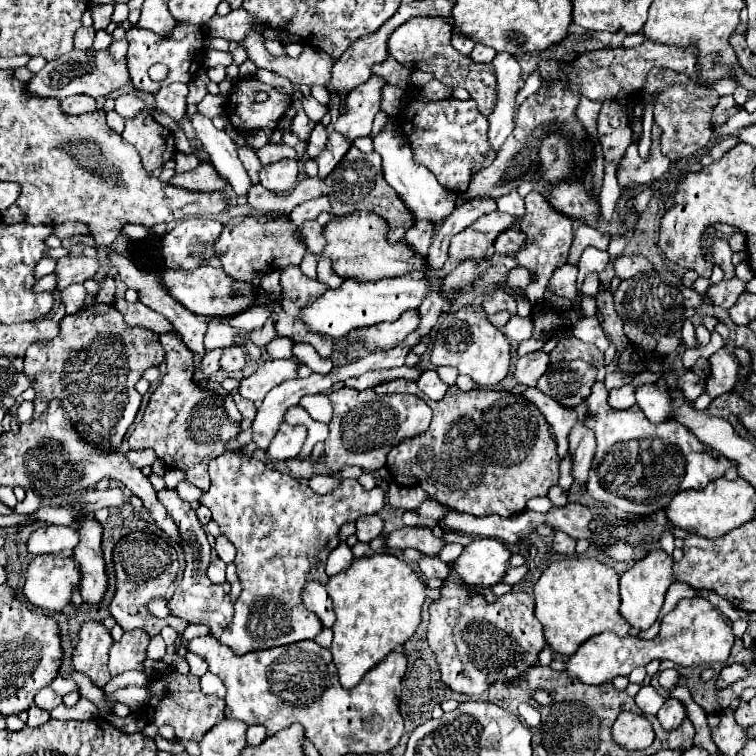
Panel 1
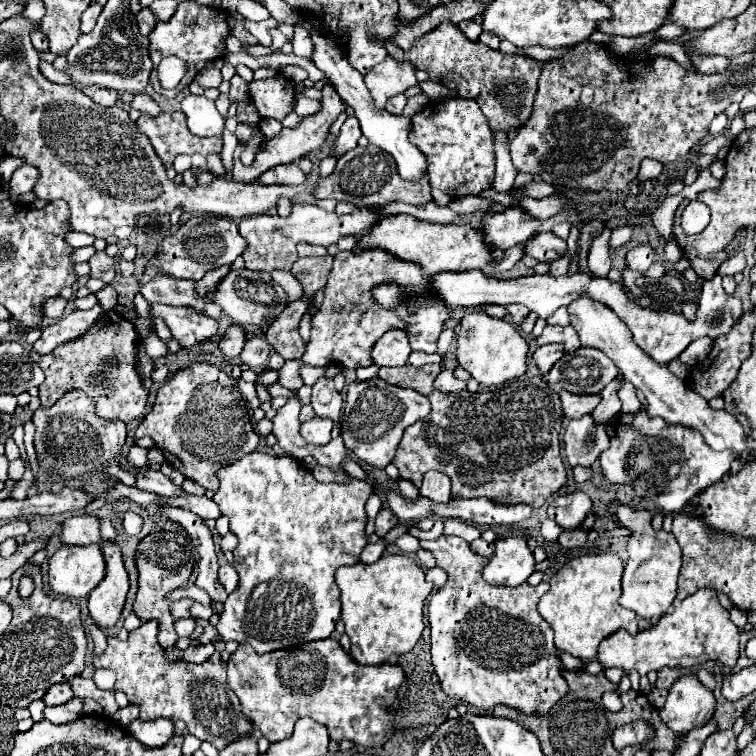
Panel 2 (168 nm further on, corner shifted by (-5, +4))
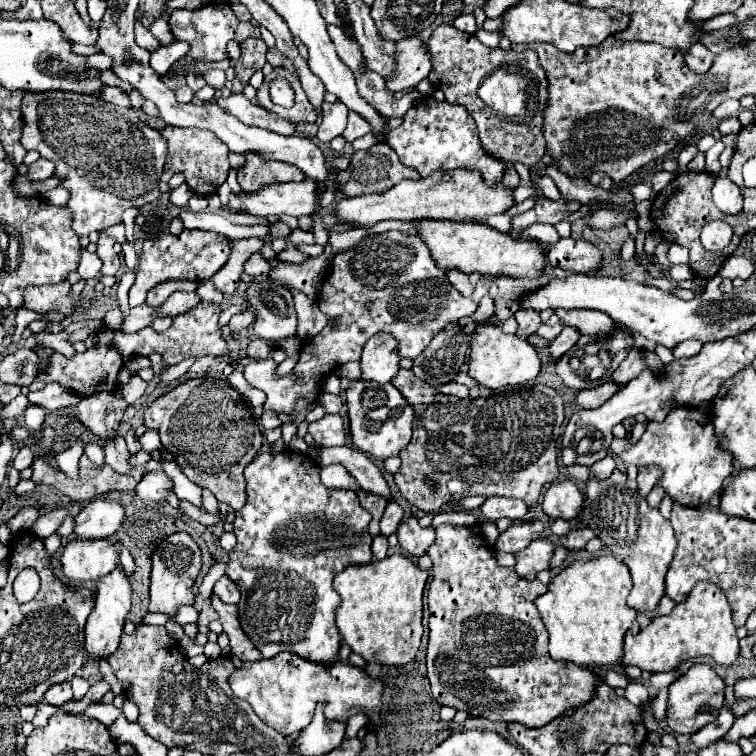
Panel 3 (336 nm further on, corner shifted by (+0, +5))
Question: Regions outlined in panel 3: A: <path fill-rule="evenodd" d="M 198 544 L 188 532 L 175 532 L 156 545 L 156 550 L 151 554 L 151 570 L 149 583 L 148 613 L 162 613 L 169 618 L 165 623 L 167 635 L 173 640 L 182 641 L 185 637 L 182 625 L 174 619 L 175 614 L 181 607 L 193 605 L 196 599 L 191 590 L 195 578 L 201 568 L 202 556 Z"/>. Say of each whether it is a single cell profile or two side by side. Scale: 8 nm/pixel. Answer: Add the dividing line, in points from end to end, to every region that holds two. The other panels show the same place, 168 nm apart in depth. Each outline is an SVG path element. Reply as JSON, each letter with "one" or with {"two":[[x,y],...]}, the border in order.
{"A":"one"}

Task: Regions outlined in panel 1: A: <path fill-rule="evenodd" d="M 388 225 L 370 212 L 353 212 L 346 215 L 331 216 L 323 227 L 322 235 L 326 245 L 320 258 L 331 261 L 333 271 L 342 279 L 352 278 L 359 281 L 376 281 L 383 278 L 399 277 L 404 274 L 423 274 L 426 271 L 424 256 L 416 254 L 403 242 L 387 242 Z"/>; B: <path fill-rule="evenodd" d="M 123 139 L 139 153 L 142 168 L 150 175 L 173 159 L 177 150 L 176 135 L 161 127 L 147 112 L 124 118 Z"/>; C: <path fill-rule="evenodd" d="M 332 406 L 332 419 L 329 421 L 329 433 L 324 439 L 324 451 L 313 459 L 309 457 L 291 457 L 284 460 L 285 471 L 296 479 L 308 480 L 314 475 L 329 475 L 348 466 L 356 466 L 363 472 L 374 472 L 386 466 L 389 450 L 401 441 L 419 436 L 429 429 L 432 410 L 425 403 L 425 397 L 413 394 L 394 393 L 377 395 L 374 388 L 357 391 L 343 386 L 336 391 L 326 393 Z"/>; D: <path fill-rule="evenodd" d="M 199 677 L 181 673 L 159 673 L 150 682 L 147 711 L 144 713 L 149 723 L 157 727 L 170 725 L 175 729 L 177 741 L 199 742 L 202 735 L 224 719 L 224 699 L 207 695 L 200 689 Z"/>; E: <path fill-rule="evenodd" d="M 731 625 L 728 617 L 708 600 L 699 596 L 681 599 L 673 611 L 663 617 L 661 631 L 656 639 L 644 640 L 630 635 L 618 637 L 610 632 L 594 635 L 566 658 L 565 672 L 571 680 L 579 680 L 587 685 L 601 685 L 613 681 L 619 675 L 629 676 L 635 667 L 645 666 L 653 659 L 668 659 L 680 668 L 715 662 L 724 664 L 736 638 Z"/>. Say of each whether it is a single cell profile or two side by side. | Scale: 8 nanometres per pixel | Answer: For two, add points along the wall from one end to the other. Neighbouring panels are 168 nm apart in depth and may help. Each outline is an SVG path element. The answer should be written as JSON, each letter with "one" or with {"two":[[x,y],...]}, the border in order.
{"A":"one","B":"one","C":"one","D":"one","E":"one"}

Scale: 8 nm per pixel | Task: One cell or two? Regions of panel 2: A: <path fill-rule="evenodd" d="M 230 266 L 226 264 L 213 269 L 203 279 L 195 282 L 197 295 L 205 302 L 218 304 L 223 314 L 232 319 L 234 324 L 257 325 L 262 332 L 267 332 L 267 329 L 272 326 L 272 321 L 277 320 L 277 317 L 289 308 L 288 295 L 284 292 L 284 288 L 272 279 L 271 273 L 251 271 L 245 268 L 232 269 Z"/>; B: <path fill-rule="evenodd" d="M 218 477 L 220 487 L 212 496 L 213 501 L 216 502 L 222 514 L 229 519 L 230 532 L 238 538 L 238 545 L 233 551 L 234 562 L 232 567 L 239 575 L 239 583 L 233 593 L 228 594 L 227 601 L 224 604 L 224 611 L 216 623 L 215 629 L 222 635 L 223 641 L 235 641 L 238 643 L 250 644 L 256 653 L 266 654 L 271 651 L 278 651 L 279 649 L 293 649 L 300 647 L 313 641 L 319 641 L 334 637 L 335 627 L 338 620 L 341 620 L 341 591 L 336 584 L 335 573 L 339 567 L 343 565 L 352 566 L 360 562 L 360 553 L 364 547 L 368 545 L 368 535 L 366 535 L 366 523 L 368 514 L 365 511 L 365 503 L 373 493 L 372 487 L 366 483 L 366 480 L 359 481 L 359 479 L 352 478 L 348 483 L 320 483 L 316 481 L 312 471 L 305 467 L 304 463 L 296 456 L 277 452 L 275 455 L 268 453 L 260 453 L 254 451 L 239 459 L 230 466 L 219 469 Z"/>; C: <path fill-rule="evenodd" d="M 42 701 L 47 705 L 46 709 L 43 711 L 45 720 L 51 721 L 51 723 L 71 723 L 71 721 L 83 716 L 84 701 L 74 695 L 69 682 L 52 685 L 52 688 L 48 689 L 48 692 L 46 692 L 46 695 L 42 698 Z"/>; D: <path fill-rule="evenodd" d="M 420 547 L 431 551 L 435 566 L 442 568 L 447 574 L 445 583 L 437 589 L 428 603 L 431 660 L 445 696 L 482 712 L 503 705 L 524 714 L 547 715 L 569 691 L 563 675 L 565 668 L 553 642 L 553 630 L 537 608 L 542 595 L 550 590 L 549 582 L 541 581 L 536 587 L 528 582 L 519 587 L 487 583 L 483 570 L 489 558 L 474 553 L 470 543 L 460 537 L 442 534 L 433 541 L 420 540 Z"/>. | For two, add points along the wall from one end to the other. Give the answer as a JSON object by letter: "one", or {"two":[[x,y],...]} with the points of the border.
{"A":{"two":[[232,269],[218,284],[214,293],[211,293],[206,298],[208,300]]},"B":"one","C":{"two":[[75,696],[60,704],[47,706]]},"D":"one"}

